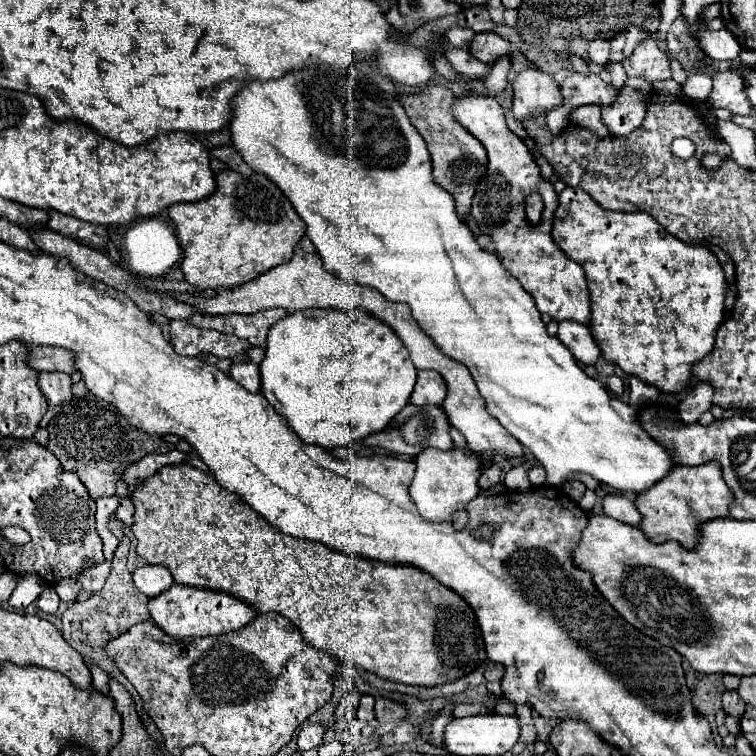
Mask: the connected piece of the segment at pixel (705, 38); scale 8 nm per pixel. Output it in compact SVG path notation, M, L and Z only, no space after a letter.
M702 28L702 32L698 32L698 34L700 34L700 48L710 58L728 60L728 58L738 58L742 52L742 48L740 48L738 40L734 40L732 32L724 30L724 28L718 32L710 32L708 28Z

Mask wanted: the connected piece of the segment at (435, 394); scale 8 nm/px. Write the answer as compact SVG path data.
M420 370L410 402L416 406L442 404L444 398L446 398L446 382L442 380L442 376L438 376L438 372Z

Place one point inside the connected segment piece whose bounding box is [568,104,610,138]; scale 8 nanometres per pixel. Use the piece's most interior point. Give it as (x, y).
(588, 116)

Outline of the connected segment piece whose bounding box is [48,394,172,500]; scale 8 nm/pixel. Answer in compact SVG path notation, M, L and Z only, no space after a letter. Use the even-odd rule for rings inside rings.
M96 396L74 398L62 404L62 410L48 424L50 440L48 450L60 460L66 470L78 474L92 500L114 496L116 478L128 466L154 452L170 452L170 444L162 436L150 436L134 428L112 404L98 400Z

